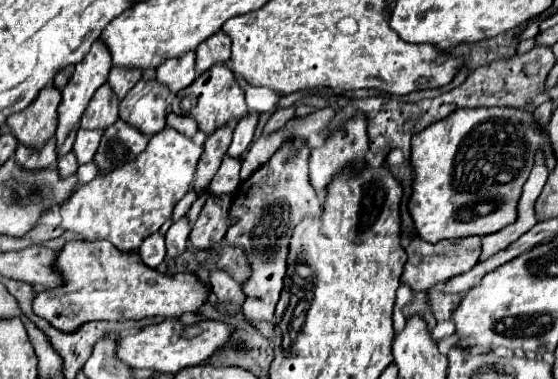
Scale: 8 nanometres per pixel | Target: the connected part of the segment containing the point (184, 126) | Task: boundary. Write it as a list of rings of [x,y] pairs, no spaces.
[[[168,113],[166,123],[168,123],[168,127],[172,127],[172,129],[176,129],[176,131],[184,133],[186,137],[192,137],[192,135],[196,133],[196,129],[198,129],[194,119],[188,119],[188,117],[178,117],[178,115],[174,115],[174,113]]]

